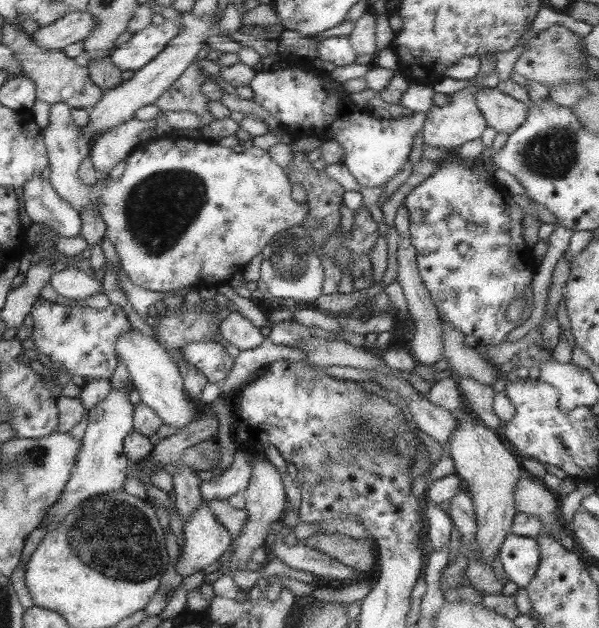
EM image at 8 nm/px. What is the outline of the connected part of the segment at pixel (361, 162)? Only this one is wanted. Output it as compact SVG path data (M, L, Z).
M307 67L295 69L278 68L272 72L255 72L248 82L256 102L266 113L276 118L293 140L303 136L317 136L322 141L335 140L344 149L341 161L360 187L382 188L384 184L401 170L408 160L414 135L422 130L425 115L412 113L411 116L393 117L385 120L375 118L366 107L363 110L350 101L348 96L334 95L322 86L322 72L314 72Z

